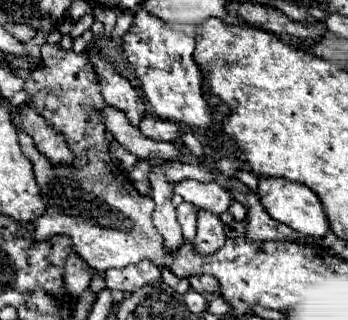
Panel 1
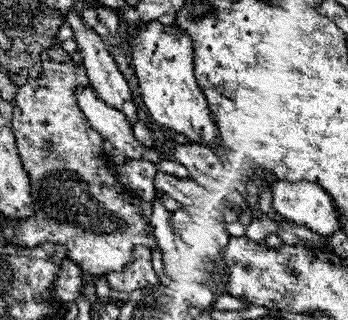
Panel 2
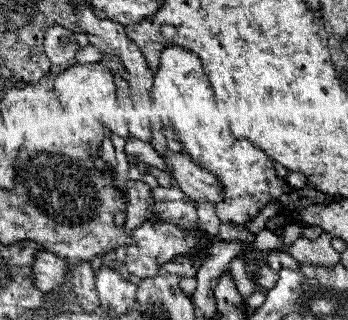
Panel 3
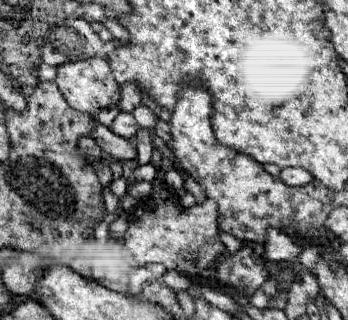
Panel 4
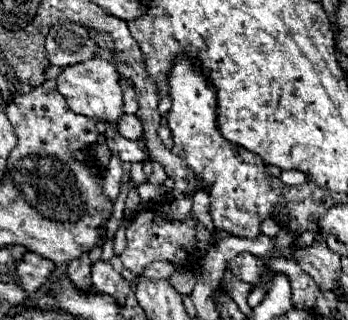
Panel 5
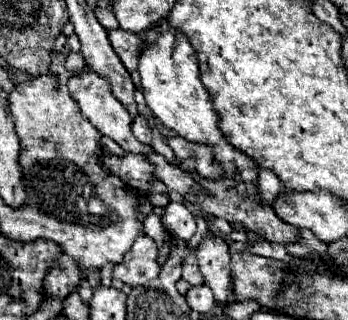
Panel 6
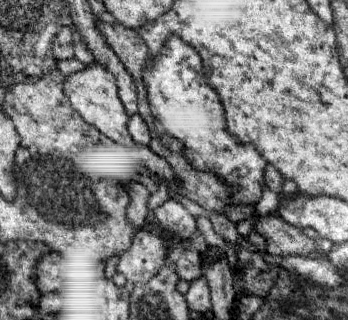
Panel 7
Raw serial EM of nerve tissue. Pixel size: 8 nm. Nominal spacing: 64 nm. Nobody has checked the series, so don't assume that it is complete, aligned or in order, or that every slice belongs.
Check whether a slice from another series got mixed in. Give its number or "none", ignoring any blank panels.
none

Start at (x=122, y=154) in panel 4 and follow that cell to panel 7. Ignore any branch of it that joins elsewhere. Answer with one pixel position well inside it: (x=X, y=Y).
(x=143, y=156)

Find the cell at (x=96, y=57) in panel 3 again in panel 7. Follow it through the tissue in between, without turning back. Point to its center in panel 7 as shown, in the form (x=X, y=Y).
(x=81, y=53)

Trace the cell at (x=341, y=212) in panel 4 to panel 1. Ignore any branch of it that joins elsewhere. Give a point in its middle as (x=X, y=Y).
(x=291, y=205)

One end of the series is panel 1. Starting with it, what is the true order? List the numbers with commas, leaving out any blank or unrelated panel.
1, 2, 6, 7, 3, 5, 4

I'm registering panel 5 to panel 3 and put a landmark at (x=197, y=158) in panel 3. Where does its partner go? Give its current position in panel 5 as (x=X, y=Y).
(x=192, y=159)

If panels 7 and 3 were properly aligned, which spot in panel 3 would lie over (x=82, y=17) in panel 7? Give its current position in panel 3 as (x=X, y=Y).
(x=77, y=18)

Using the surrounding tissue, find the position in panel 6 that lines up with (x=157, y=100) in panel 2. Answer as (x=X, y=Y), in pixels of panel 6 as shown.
(x=159, y=96)

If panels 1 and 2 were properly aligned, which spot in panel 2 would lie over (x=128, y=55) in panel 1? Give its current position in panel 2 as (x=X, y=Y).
(x=126, y=59)

